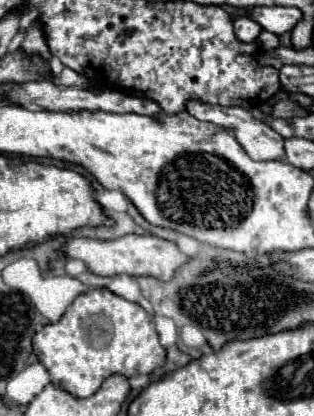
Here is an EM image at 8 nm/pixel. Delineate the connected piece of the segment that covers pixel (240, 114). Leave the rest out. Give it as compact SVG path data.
M190 99L186 103L186 111L196 117L198 121L208 121L214 123L226 131L230 131L234 135L234 139L242 145L242 149L256 161L270 161L270 159L284 159L282 157L282 137L278 137L278 133L274 133L268 125L262 125L260 119L252 117L250 109L242 109L242 107L222 107L222 105L210 105L204 103L200 99Z

